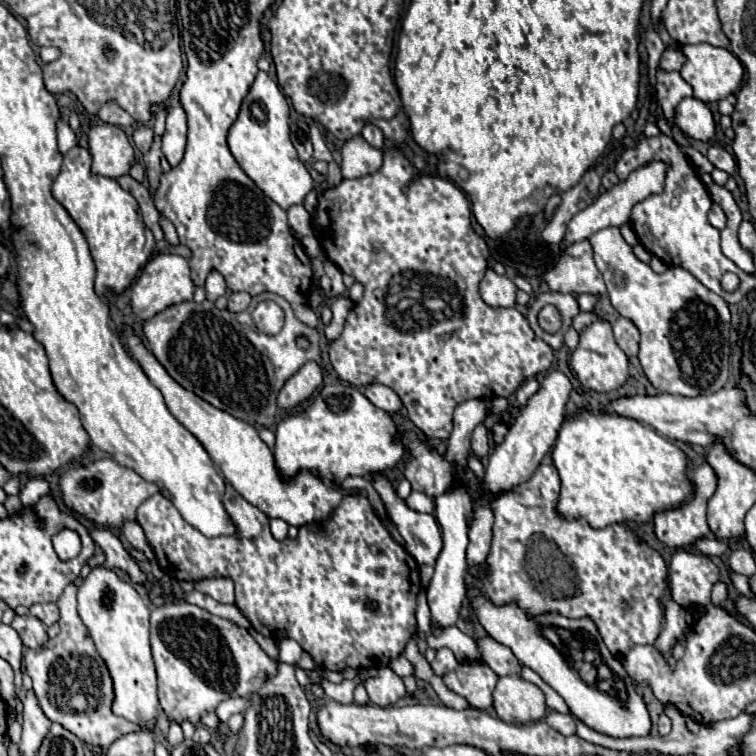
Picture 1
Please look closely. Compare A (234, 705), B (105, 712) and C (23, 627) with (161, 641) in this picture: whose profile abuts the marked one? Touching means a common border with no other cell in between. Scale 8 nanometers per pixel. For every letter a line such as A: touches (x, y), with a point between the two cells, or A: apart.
A: touches (228, 697)
B: apart
C: apart

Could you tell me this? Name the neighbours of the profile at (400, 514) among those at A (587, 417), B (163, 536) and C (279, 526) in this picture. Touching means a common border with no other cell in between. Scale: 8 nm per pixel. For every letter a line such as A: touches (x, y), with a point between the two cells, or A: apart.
A: apart
B: touches (411, 555)
C: apart

